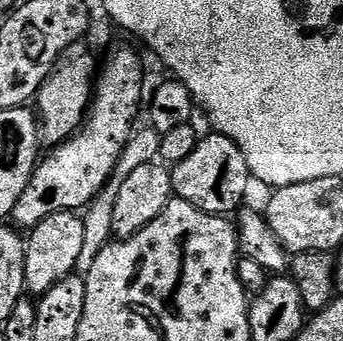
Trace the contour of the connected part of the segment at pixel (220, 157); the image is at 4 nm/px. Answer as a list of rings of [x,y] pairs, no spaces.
[[[208,133],[197,142],[194,153],[171,168],[172,189],[175,198],[194,205],[208,215],[231,216],[245,202],[244,194],[250,184],[250,172],[240,146],[230,137]]]

